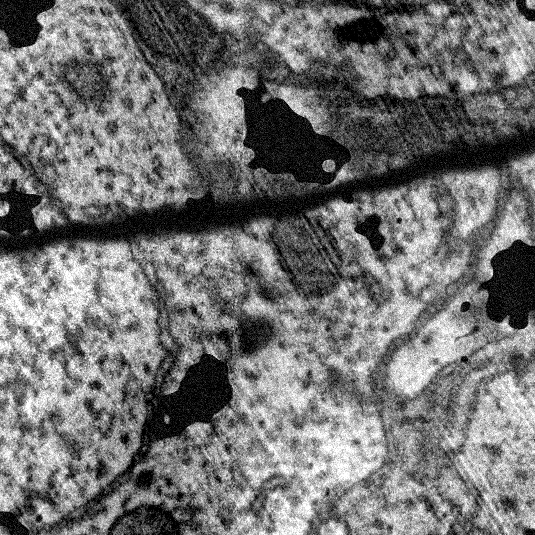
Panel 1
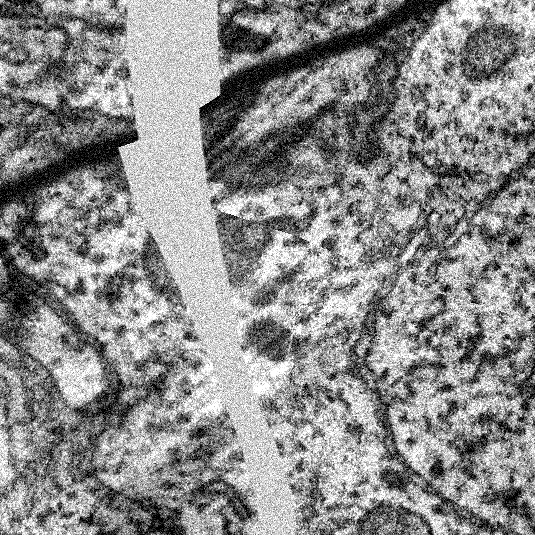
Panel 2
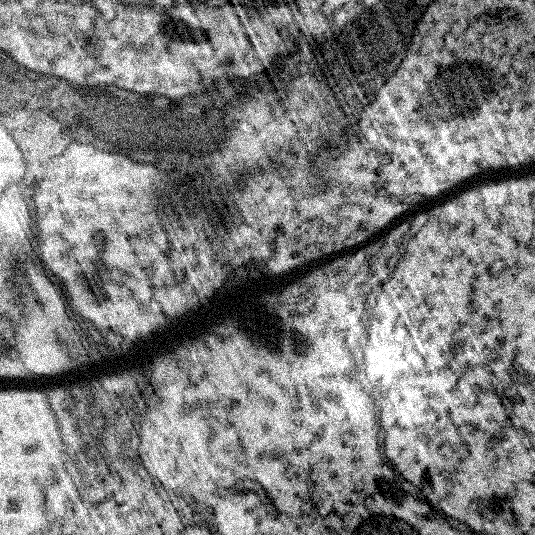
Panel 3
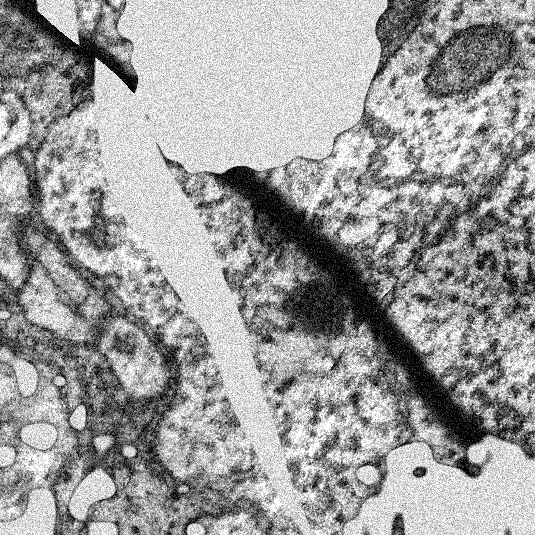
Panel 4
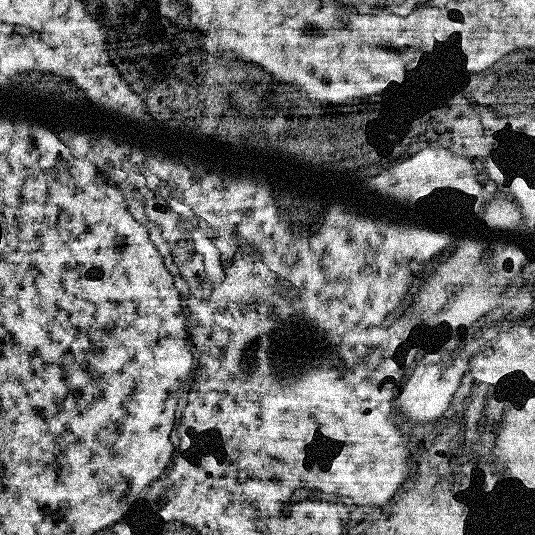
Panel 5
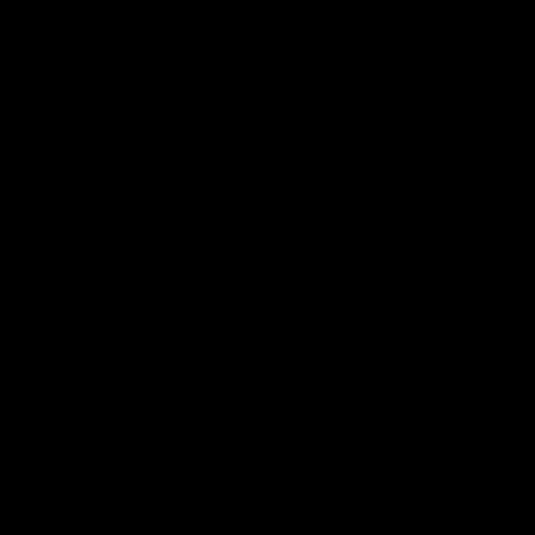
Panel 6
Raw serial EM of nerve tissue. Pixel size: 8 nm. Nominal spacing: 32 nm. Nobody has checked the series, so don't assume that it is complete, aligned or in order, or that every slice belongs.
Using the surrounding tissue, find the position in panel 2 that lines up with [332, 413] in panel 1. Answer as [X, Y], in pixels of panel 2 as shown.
[158, 422]

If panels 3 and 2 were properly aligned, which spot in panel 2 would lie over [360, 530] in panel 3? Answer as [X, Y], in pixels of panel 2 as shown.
[365, 522]

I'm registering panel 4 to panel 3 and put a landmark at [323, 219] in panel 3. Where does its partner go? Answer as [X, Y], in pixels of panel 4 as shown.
[316, 211]

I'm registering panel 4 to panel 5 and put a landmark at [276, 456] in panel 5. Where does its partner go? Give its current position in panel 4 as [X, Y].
[292, 463]

